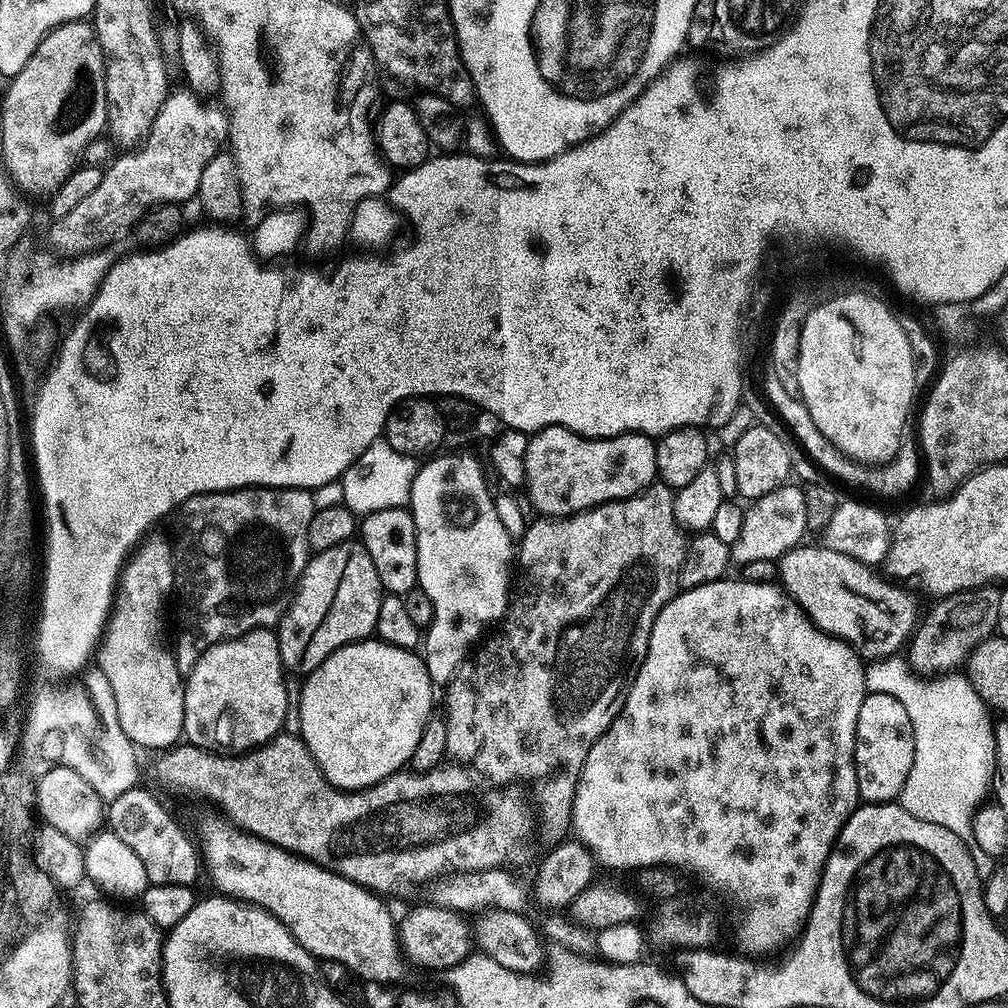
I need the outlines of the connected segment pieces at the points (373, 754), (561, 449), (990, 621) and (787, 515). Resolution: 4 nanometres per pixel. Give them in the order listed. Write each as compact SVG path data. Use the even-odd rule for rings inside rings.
M369 638L347 644L303 677L298 735L335 788L369 788L411 761L426 722L433 719L434 685L423 655Z
M555 424L529 435L523 487L528 488L528 500L540 511L537 513L541 517L573 516L576 512L608 504L611 500L625 500L627 496L635 496L651 488L656 479L656 440L642 432L623 432L621 436L592 440Z
M985 586L982 588L974 588L970 591L956 592L954 595L941 597L937 599L930 612L919 621L915 632L912 634L908 642L909 652L906 652L908 661L913 669L919 670L921 673L928 674L946 674L953 671L958 665L960 667L967 661L967 649L960 646L946 646L946 632L948 625L958 630L968 630L970 632L978 632L979 639L987 639L996 629L998 620L998 607L1001 602L1000 588L996 586Z
M792 482L785 483L783 488L775 488L770 494L751 501L744 508L742 534L730 545L732 564L741 566L762 559L779 561L780 557L805 539L804 531L809 531L809 528L804 488L795 488Z

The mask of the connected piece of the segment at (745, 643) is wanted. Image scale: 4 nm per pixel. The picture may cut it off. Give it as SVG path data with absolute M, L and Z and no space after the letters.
M725 578L677 591L672 601L660 611L650 630L646 658L628 685L628 696L622 710L602 738L594 742L590 754L586 754L572 807L571 831L575 839L591 852L592 859L600 866L637 870L660 865L693 872L706 887L721 892L736 907L736 944L745 957L778 951L787 940L795 941L804 931L804 921L816 901L820 876L836 847L840 831L862 803L854 746L858 710L862 710L866 695L865 669L865 661L856 649L817 628L807 612L779 583L759 584L741 578Z

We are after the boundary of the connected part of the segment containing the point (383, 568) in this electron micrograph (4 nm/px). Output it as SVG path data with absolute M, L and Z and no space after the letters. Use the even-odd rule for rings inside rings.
M407 507L390 510L374 510L358 524L358 540L364 545L374 570L378 570L378 582L385 593L405 596L418 584L418 534L414 518Z

